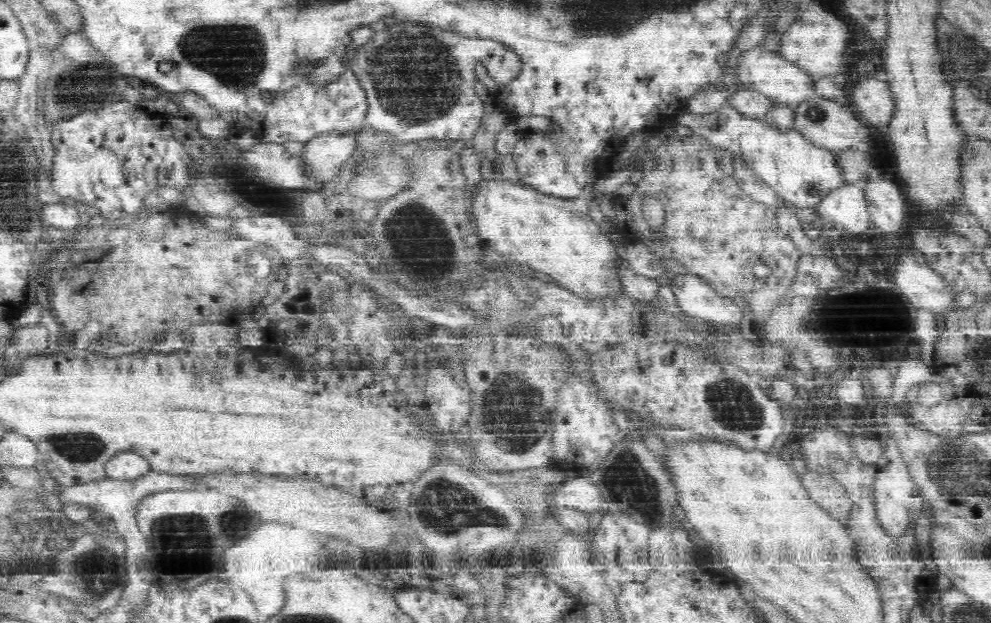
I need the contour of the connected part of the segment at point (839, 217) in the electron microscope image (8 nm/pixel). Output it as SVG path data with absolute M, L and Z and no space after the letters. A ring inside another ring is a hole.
M848 182L833 191L819 205L820 213L834 219L836 224L862 236L873 236L873 220L868 211L867 190L863 183Z

